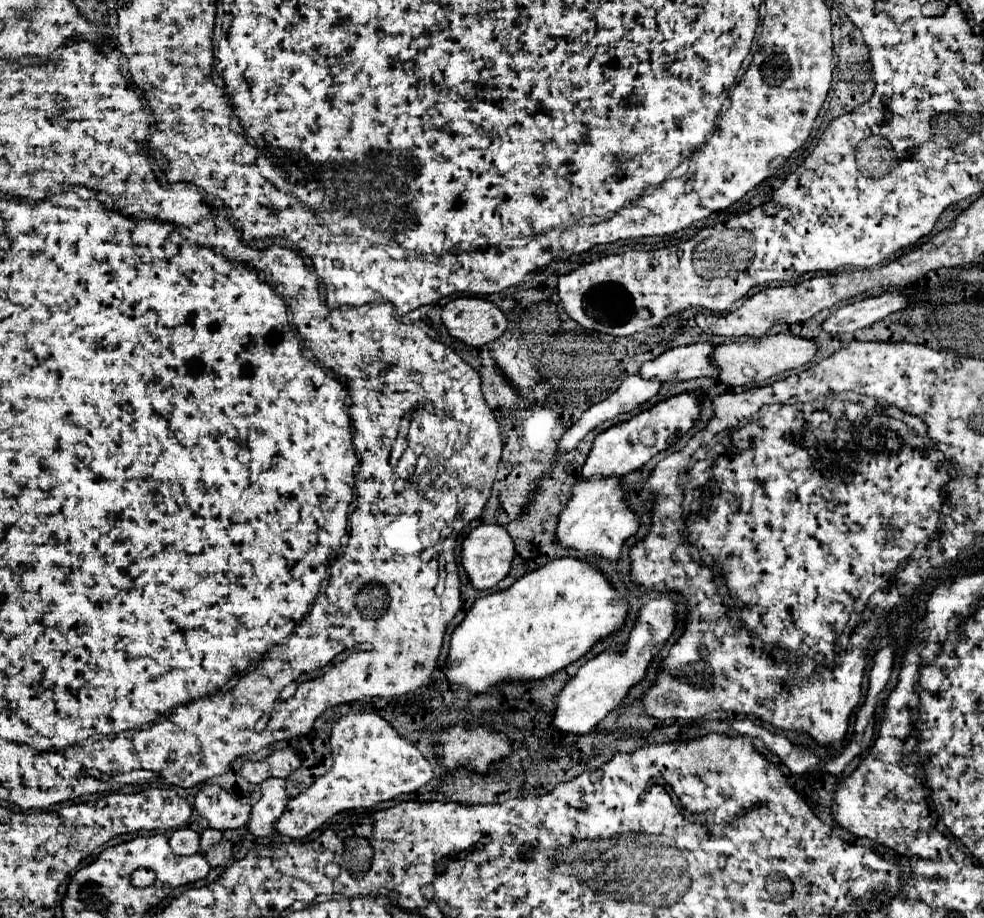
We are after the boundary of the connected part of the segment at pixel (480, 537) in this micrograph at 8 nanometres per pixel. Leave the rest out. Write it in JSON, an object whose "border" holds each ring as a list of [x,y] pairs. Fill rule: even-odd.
{"border":[[[478,525],[470,531],[470,535],[462,543],[462,565],[468,573],[468,579],[474,589],[490,589],[496,583],[500,583],[512,565],[514,559],[514,541],[508,535],[508,531],[500,525]]]}

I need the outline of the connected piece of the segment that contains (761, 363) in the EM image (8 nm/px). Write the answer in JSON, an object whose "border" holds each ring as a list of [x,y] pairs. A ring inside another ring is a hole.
{"border":[[[768,335],[754,343],[726,343],[720,345],[714,353],[714,363],[720,367],[718,379],[730,387],[742,387],[748,383],[760,383],[766,381],[778,373],[784,373],[788,369],[798,369],[814,359],[818,353],[818,345],[810,339],[796,337],[796,335]]]}

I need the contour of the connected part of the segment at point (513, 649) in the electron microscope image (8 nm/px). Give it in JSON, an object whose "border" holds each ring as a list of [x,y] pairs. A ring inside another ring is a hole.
{"border":[[[558,557],[540,569],[520,577],[510,589],[478,599],[466,619],[456,627],[450,643],[446,677],[470,693],[484,693],[502,681],[542,679],[586,655],[598,641],[622,629],[628,615],[628,601],[610,585],[608,577],[596,567],[576,557]]]}

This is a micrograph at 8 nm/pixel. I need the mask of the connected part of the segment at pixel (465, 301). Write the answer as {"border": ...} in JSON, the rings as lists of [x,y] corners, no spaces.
{"border":[[[460,297],[444,305],[442,321],[448,333],[466,345],[482,347],[506,331],[506,315],[486,299]]]}

